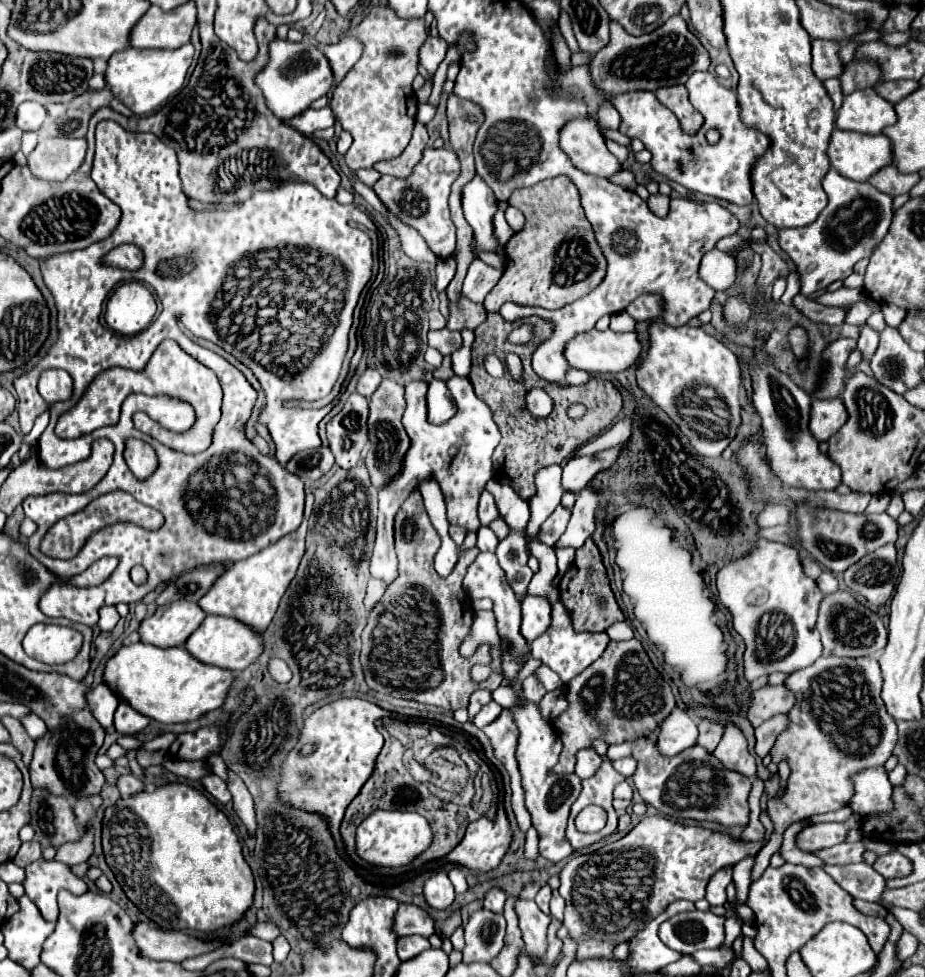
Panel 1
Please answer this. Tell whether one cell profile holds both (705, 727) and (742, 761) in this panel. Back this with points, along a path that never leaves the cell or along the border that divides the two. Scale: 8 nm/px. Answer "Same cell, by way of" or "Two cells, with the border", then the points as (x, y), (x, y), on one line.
Two cells, with the border (713, 753), (715, 751), (715, 748), (717, 748), (717, 746), (719, 745), (719, 742), (721, 742), (721, 738), (723, 738), (724, 728)

